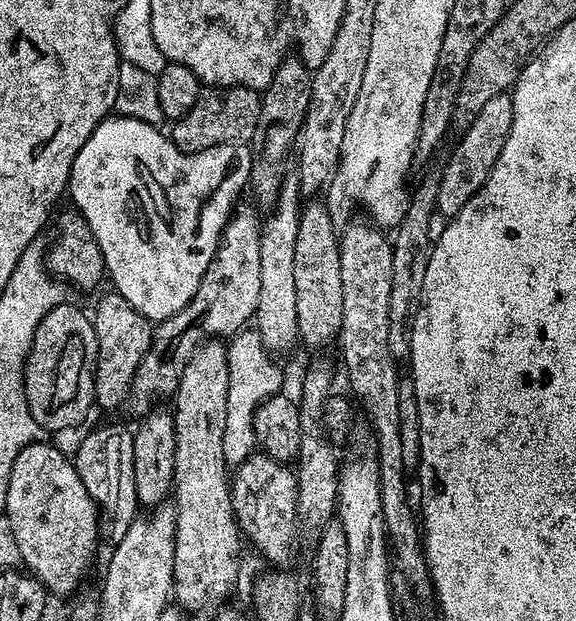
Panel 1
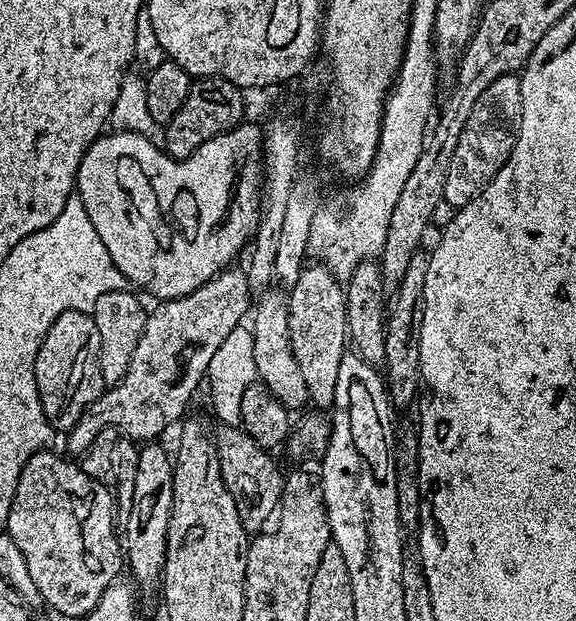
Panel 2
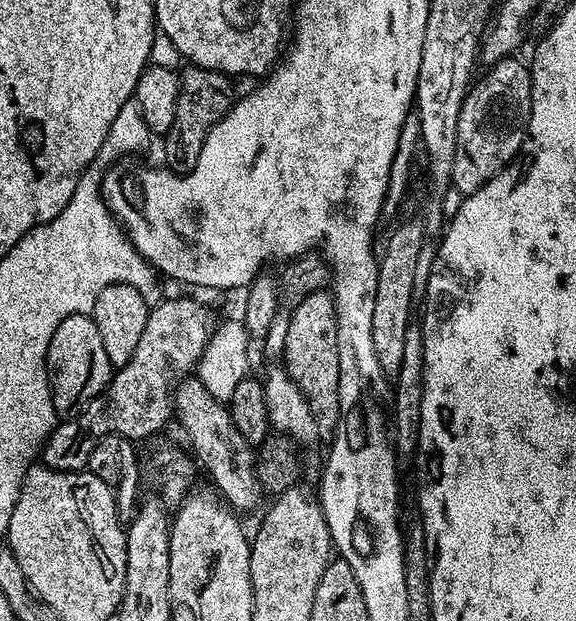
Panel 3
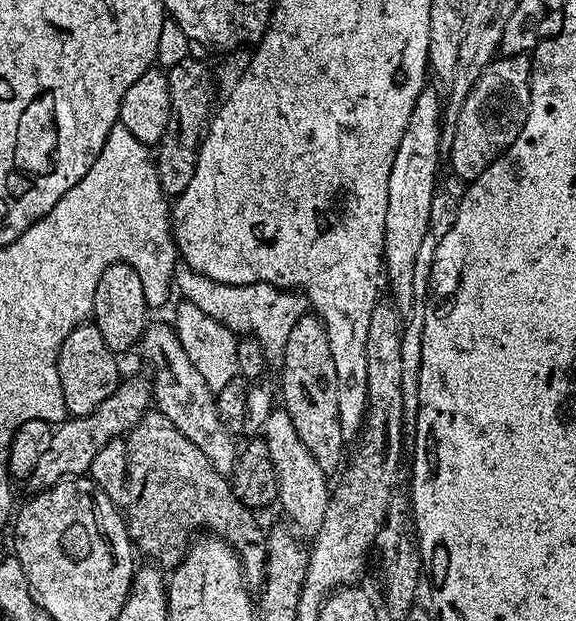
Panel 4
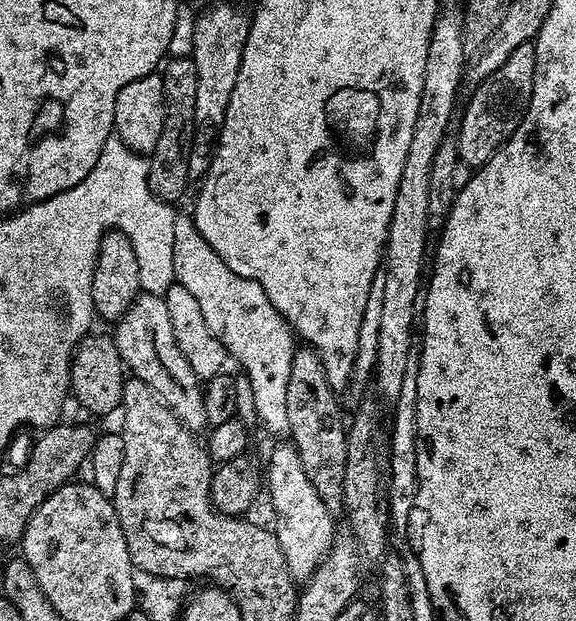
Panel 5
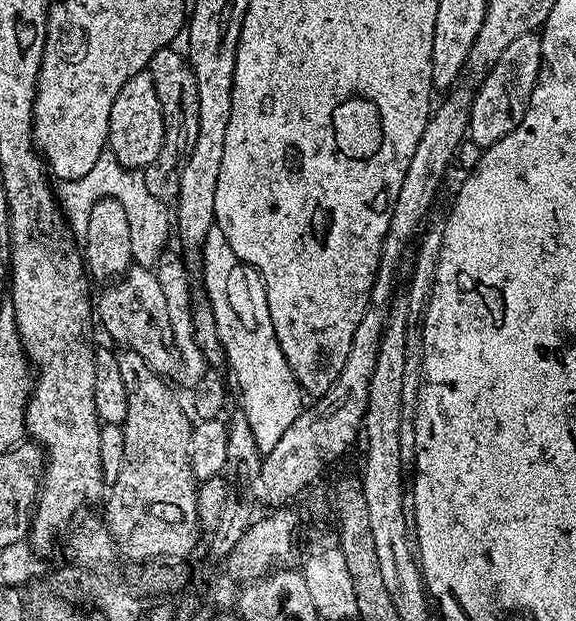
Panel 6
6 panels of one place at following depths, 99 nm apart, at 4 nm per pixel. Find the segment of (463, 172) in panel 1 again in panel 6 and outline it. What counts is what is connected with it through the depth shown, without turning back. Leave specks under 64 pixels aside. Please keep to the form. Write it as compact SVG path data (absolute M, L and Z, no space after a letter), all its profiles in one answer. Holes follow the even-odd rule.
M535 31L522 34L502 50L502 58L494 62L488 73L479 81L480 92L472 98L472 109L468 119L467 139L483 149L494 146L506 134L513 132L522 122L526 110L530 106L532 91L542 66L542 42Z

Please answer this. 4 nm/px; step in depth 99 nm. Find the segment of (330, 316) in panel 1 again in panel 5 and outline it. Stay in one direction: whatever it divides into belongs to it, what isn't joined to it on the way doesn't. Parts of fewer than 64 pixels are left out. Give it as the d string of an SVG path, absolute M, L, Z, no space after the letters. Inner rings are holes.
M300 346L293 351L290 362L290 387L286 390L286 412L291 443L296 445L302 466L314 482L318 496L326 502L326 510L333 514L344 510L344 479L346 478L346 450L348 434L346 420L340 417L337 392L330 386L322 358L316 349Z

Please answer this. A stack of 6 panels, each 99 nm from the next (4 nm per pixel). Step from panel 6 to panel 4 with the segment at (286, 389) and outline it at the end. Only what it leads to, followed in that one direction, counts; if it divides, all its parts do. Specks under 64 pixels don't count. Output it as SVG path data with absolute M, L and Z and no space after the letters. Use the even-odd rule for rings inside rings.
M187 266L177 267L174 284L187 303L206 310L210 318L222 322L232 332L260 339L268 358L283 357L286 338L290 338L294 322L306 314L306 300L299 291L275 288L272 284L223 284Z

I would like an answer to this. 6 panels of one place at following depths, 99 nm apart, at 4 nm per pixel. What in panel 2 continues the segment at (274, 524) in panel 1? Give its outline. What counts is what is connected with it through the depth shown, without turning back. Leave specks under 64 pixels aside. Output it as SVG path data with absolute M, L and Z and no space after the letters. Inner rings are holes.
M220 426L220 429L215 429L214 439L222 470L222 482L226 482L230 498L234 498L234 506L245 532L255 534L275 517L280 507L285 473L280 472L279 466L272 461L273 453L258 446L254 438L250 438L250 434L246 434L239 426Z

